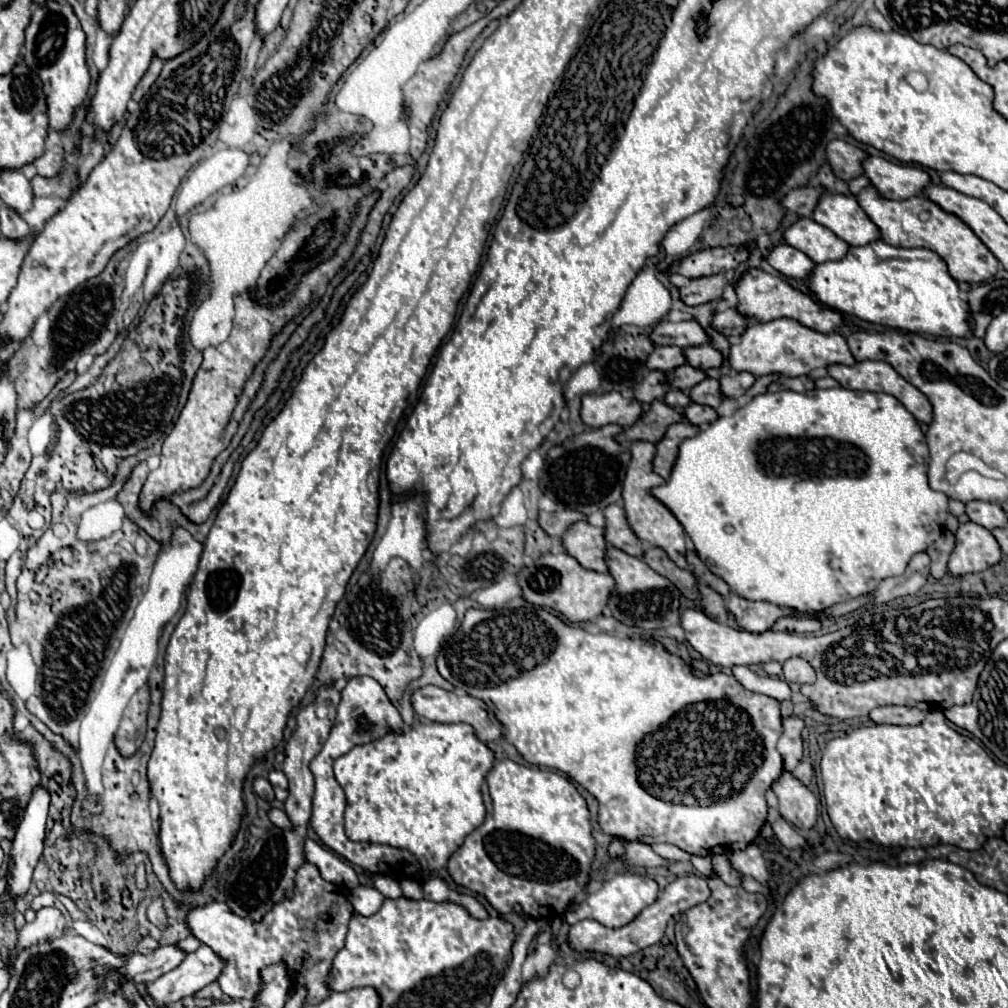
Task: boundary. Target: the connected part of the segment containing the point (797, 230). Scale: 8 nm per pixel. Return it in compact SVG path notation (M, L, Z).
M800 219L784 233L784 239L794 249L806 253L814 263L840 261L850 249L844 239L836 237L830 229L818 225L814 219Z

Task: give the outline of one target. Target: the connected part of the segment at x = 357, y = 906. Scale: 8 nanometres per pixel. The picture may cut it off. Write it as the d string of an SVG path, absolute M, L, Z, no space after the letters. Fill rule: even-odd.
M356 887L350 891L350 903L354 911L366 917L374 915L380 909L382 901L384 901L384 895L374 887Z

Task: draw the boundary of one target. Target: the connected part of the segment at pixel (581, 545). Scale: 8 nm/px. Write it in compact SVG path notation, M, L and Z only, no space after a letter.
M588 521L574 523L562 537L566 551L582 565L598 573L606 573L606 539L604 529L594 527Z

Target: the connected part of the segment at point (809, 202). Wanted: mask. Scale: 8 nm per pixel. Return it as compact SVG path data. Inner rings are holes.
M802 187L802 189L794 189L794 191L790 191L782 199L782 205L788 211L798 213L800 217L810 217L812 211L814 211L814 207L818 205L818 199L820 199L822 193L824 193L824 187Z

